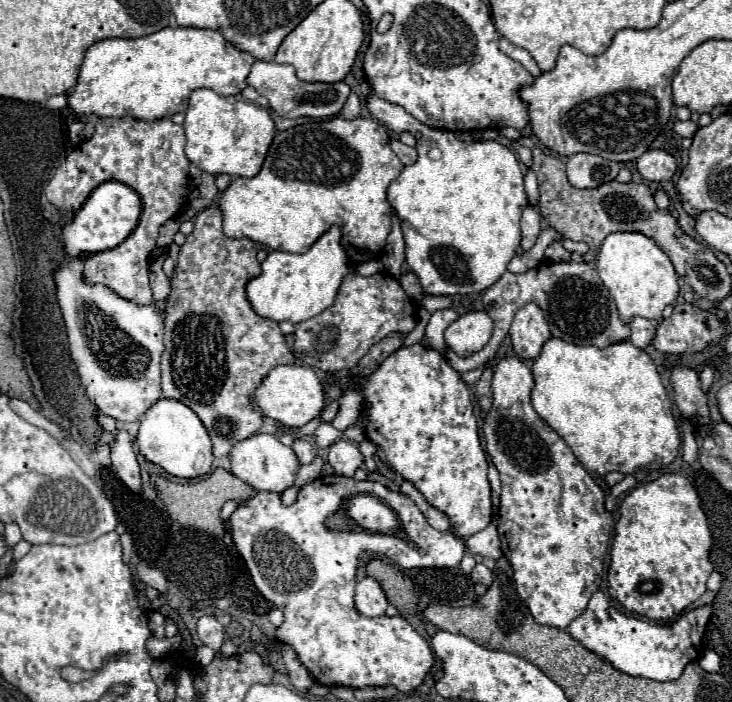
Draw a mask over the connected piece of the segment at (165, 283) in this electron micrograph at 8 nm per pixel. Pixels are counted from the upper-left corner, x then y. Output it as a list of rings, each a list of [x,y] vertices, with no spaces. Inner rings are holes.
[[[158,257],[150,265],[150,285],[154,291],[154,299],[166,299],[170,293],[170,279],[162,271],[162,261],[164,261],[164,257]]]

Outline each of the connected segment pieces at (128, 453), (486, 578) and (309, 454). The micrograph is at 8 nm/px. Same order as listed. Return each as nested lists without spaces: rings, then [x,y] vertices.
[[[118,429],[116,433],[116,441],[112,443],[112,467],[114,473],[122,479],[122,483],[132,489],[132,491],[140,491],[140,467],[136,461],[136,453],[132,449],[132,441],[134,437],[126,431],[126,429]]]
[[[478,563],[478,565],[474,567],[474,571],[470,573],[470,579],[472,579],[472,583],[484,583],[484,585],[490,585],[490,583],[492,583],[492,573],[490,573],[488,567],[484,567],[482,563]]]
[[[296,439],[292,449],[294,449],[300,465],[308,465],[308,463],[312,463],[318,457],[318,447],[314,443],[304,441],[304,439]]]

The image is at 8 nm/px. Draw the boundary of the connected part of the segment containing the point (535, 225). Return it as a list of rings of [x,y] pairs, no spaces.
[[[528,205],[522,211],[520,227],[522,227],[522,249],[530,249],[540,233],[540,213],[532,205]]]

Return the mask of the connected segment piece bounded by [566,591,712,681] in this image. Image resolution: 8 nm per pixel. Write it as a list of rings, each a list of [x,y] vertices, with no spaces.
[[[596,591],[588,601],[586,611],[576,617],[566,631],[586,649],[608,659],[614,669],[626,675],[646,677],[652,681],[674,681],[682,675],[688,663],[698,659],[700,653],[696,651],[696,647],[702,647],[710,613],[710,607],[698,607],[682,615],[672,625],[657,625],[652,621],[620,613],[610,605],[602,591]]]

